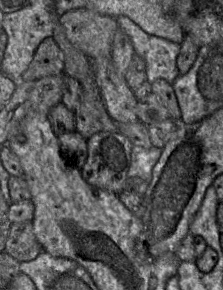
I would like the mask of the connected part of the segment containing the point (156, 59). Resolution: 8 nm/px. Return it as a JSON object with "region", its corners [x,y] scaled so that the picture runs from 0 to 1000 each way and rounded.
{"region":[[[570,55],[520,66],[529,97],[578,124],[605,186],[650,210],[655,279],[686,286],[704,272],[735,272],[771,293],[807,259],[789,203],[812,152],[655,114]]]}

